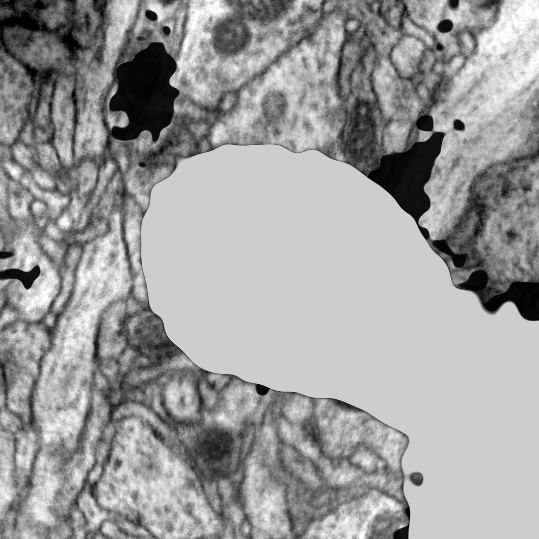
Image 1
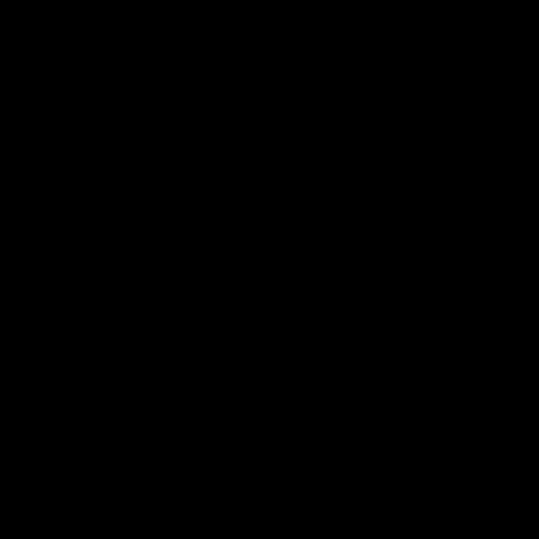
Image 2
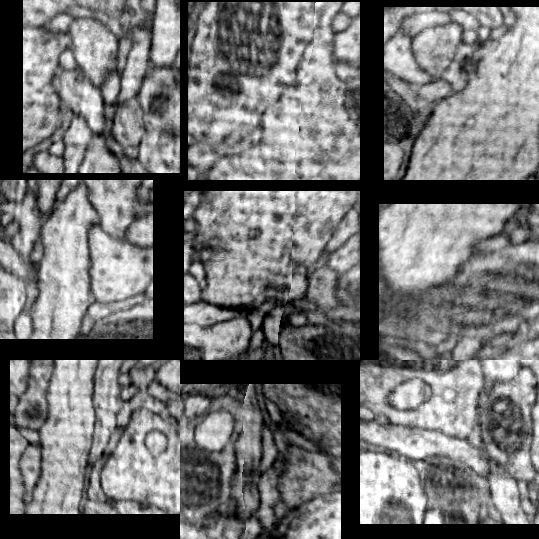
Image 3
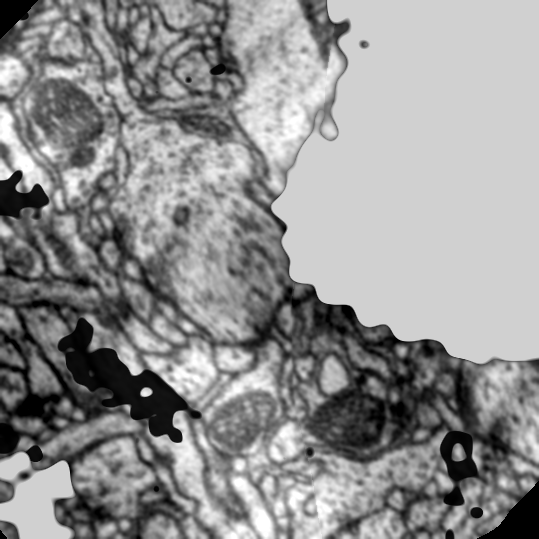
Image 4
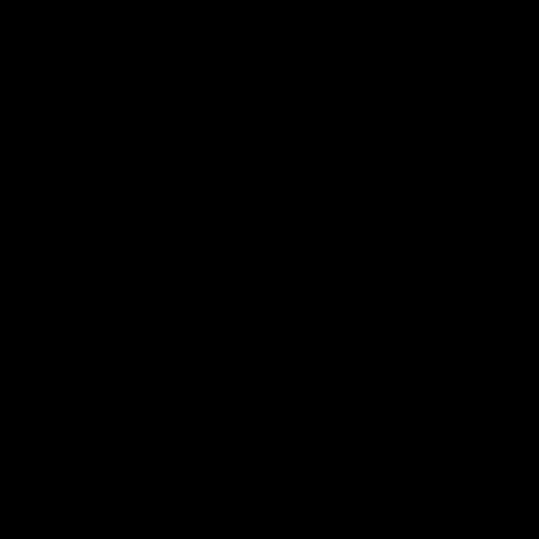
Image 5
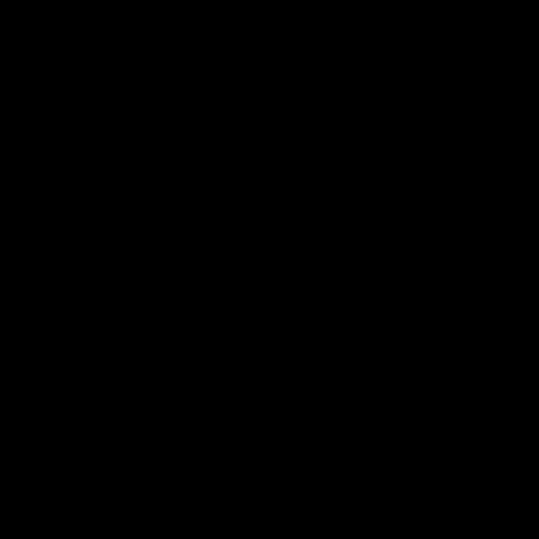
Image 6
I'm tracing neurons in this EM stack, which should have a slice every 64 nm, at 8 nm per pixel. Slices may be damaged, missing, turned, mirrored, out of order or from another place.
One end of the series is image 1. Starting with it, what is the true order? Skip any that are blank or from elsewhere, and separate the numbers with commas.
1, 3, 4

